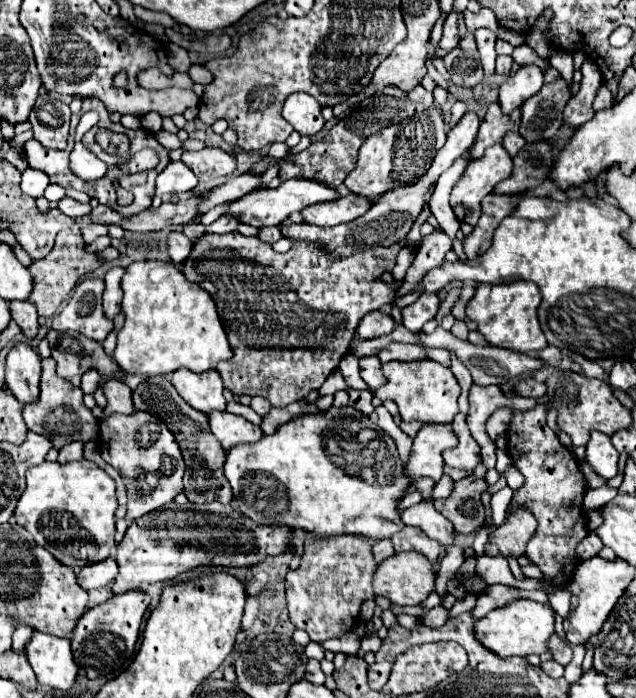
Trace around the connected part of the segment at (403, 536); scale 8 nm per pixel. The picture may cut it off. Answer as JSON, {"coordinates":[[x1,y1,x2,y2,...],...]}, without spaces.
{"coordinates":[[404,527,400,533,392,537,396,553,402,551,418,551,426,555,428,560,434,564,438,561,438,555,441,553,441,545,436,539,430,539,422,529,418,527]]}

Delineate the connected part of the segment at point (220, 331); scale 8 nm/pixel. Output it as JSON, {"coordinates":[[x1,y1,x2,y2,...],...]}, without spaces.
{"coordinates":[[140,261,126,267,122,277,122,313,126,315,124,327,118,333,118,345,114,351,114,361,122,367,126,375,166,375,176,369,190,369,194,373,202,373,214,369,218,361,230,359,232,351,226,339,226,331,216,313,216,305,196,283,184,279,180,267,172,263,160,261]]}

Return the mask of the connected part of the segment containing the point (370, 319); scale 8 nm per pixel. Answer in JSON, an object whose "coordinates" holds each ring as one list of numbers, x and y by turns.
{"coordinates":[[372,311,370,315,366,315,366,319,362,319,356,333,364,339,374,339,374,337,382,337,382,335,392,333,394,327,396,327,396,321,392,319,390,313]]}

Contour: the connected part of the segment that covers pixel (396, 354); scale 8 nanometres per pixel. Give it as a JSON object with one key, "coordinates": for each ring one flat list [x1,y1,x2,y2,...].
{"coordinates":[[390,343,386,349,382,349,378,353,378,359,382,363,392,361,392,359,398,359,398,361,420,361,420,359,426,359,426,353,418,345,410,345,410,343]]}

